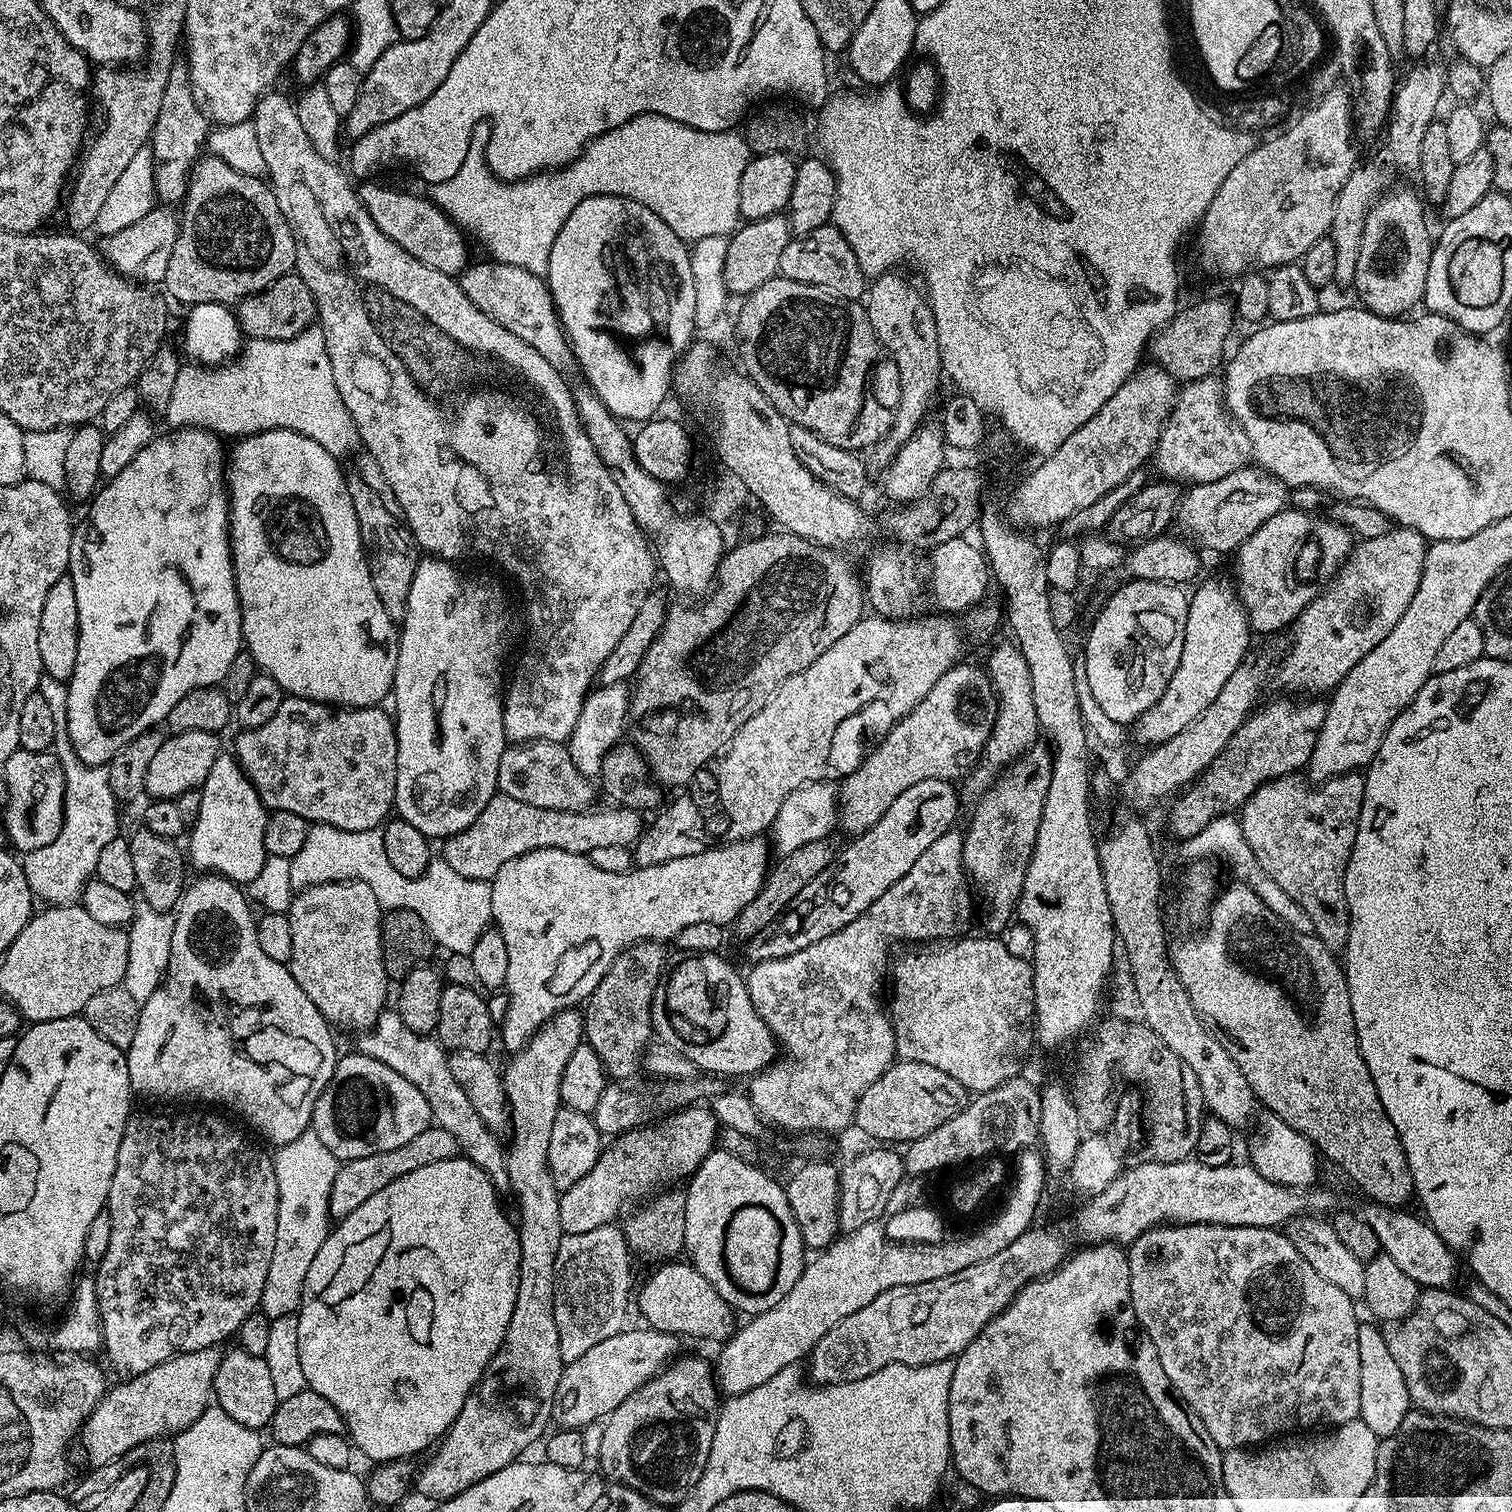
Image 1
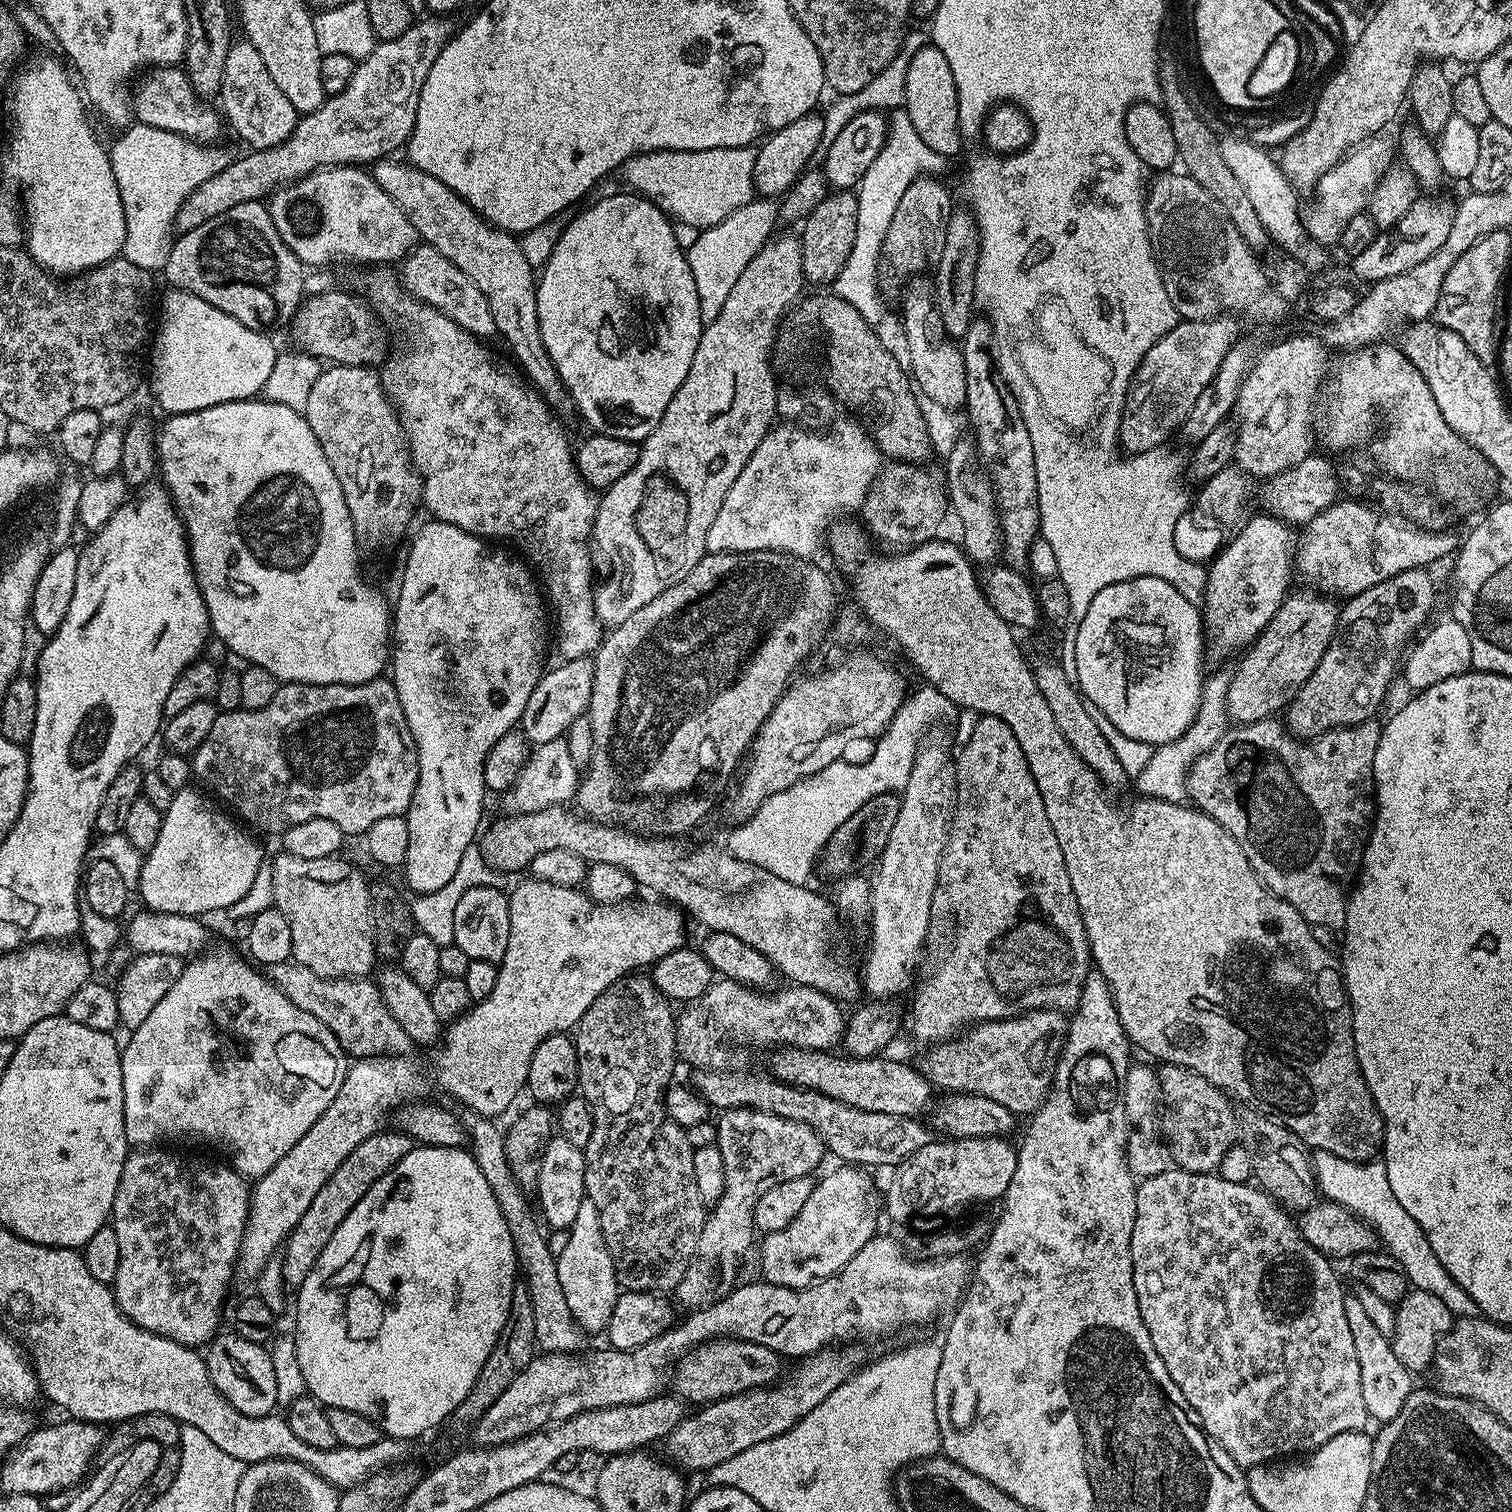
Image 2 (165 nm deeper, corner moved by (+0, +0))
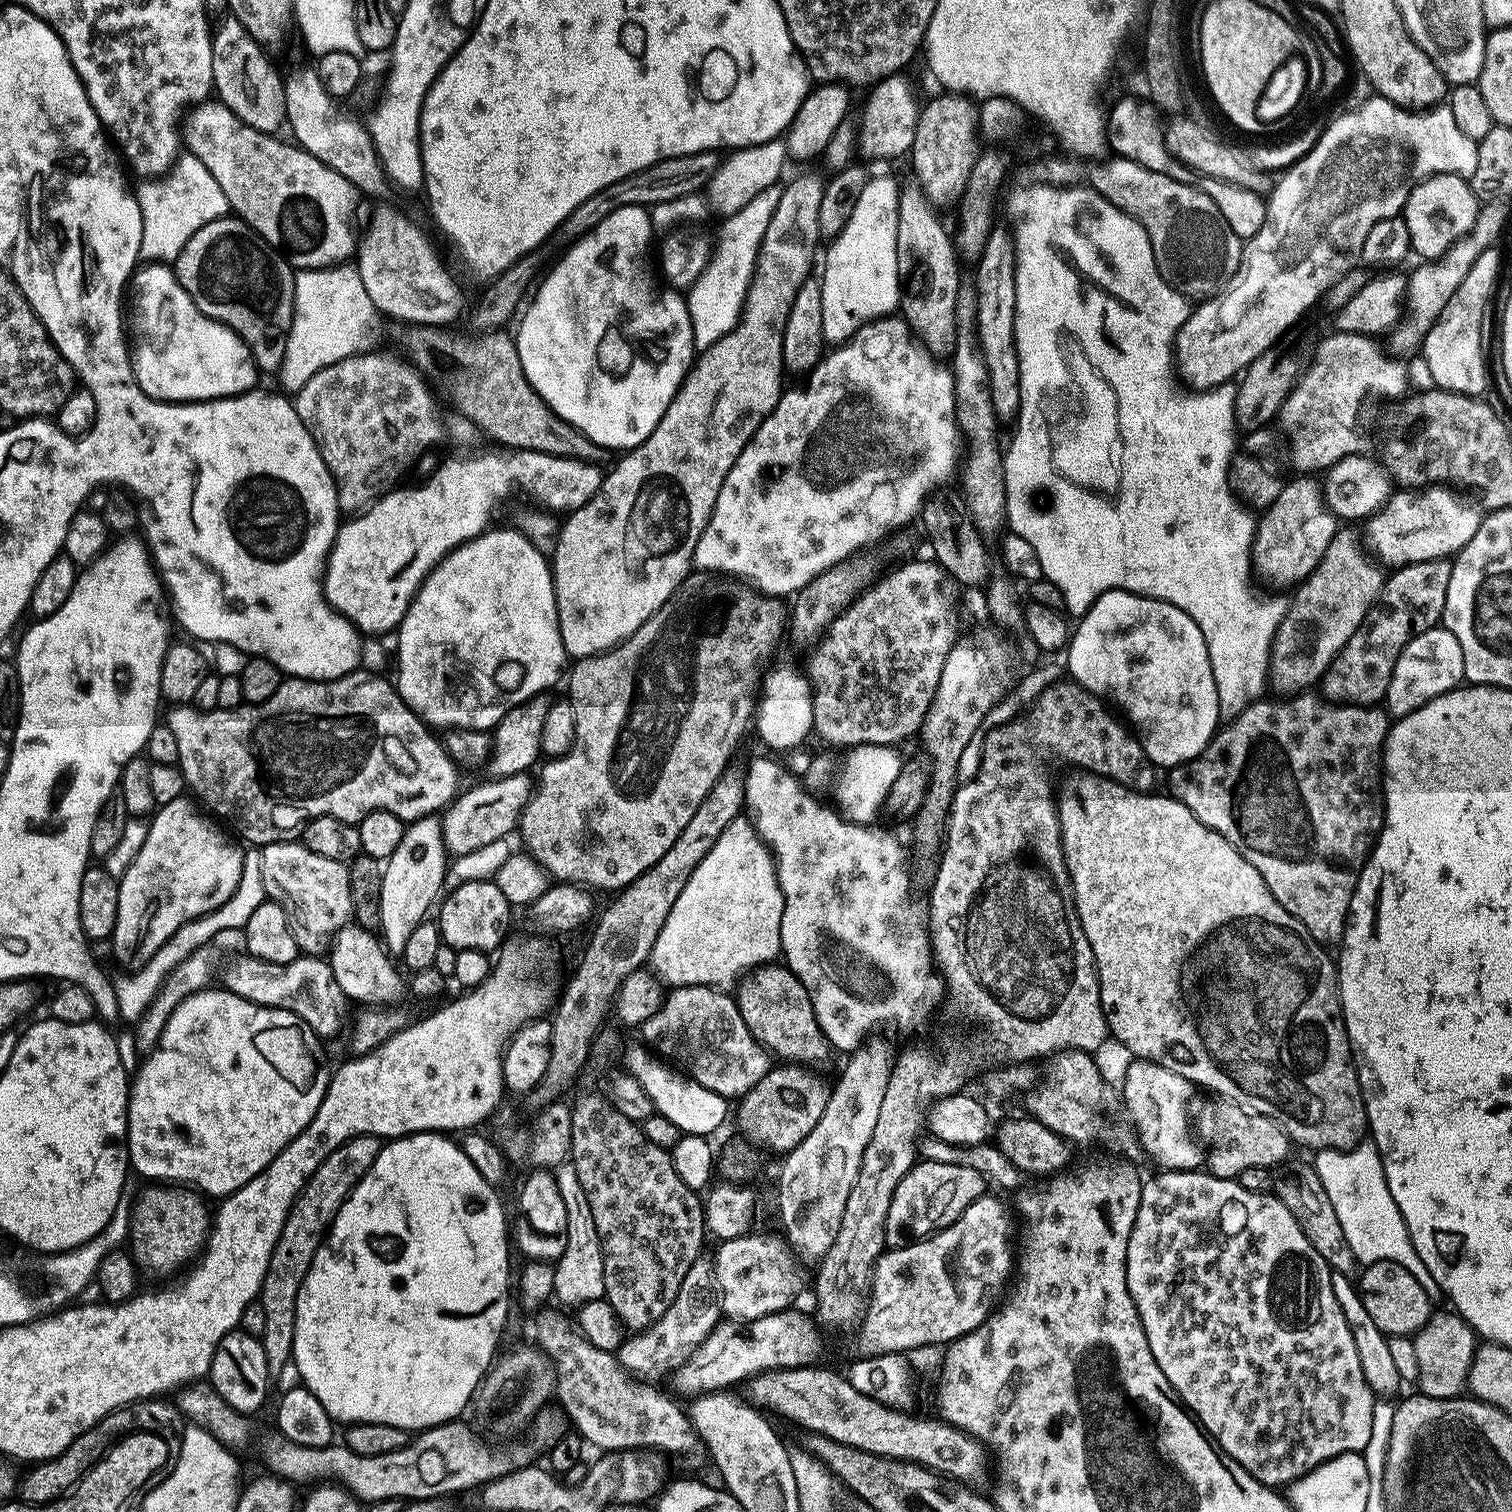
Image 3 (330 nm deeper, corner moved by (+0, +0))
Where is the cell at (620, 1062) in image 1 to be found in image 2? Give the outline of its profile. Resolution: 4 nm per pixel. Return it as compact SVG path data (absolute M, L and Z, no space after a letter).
M629 974L624 979L614 982L598 999L582 1014L580 1023L574 1029L574 1043L578 1058L578 1074L576 1082L579 1095L592 1107L592 1133L590 1142L582 1149L584 1154L584 1195L598 1210L598 1222L602 1226L602 1238L606 1242L606 1250L610 1250L610 1258L614 1262L616 1282L621 1289L629 1292L655 1292L668 1294L682 1282L682 1274L686 1274L686 1266L690 1266L690 1258L694 1258L694 1246L698 1246L698 1238L702 1234L702 1226L706 1215L706 1201L698 1194L698 1182L694 1182L694 1144L688 1141L689 1133L674 1121L668 1119L664 1111L664 1093L673 1083L672 1075L676 1072L678 1057L676 1054L676 1016L672 1012L673 1005L653 986L651 979L644 974Z

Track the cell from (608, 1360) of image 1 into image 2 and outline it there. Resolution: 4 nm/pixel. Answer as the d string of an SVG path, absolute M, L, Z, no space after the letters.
M717 1338L684 1353L675 1361L676 1389L680 1398L689 1396L696 1406L712 1404L723 1400L725 1396L737 1396L751 1388L767 1388L781 1379L780 1364L782 1358L766 1346L746 1342L735 1338Z

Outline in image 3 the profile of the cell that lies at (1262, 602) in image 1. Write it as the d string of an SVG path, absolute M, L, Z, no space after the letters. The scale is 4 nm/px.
M1429 486L1423 490L1395 491L1392 499L1379 512L1368 517L1366 521L1366 527L1368 527L1366 542L1374 553L1375 559L1381 565L1389 566L1388 564L1392 564L1391 567L1397 569L1406 564L1442 560L1461 552L1466 546L1466 542L1470 542L1470 538L1474 538L1474 534L1478 534L1478 526L1482 519L1481 509L1475 504L1476 509L1468 500L1460 500L1459 494L1451 492L1448 488L1452 489L1448 486Z

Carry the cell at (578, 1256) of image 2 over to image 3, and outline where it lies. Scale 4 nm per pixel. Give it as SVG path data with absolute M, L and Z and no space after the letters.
M565 1162L555 1169L558 1194L566 1202L566 1250L555 1261L554 1296L564 1304L579 1306L586 1302L604 1299L604 1255L594 1226L594 1214L590 1214L590 1202L586 1202L586 1190L578 1182L578 1174L571 1162Z

